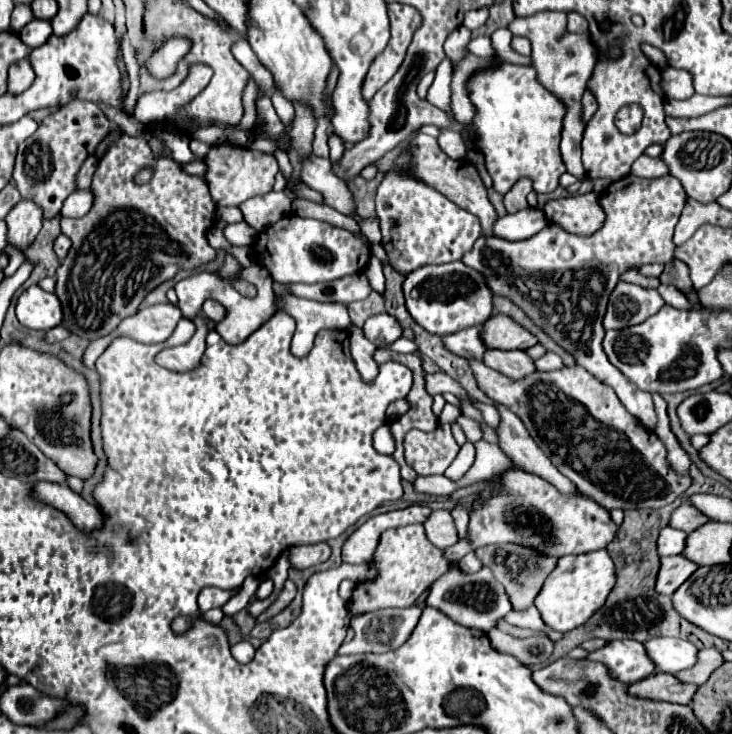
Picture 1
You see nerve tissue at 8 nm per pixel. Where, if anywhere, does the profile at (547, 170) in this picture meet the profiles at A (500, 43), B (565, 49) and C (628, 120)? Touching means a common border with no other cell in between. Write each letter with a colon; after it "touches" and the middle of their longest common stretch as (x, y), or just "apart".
A: touches (517, 64)
B: touches (564, 115)
C: apart

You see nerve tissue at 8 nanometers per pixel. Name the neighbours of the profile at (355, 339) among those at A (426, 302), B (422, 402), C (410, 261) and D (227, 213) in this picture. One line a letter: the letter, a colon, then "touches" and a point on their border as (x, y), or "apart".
A: apart
B: touches (374, 357)
C: apart
D: apart

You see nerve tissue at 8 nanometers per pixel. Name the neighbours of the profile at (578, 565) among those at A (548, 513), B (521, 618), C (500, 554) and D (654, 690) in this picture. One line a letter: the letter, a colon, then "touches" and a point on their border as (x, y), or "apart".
A: touches (582, 552)
B: touches (545, 622)
C: touches (544, 581)
D: apart

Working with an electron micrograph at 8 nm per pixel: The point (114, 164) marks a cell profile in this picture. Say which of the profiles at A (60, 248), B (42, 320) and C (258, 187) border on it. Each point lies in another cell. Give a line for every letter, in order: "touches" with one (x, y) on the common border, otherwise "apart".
A: touches (69, 248)
B: touches (61, 306)
C: touches (209, 192)

